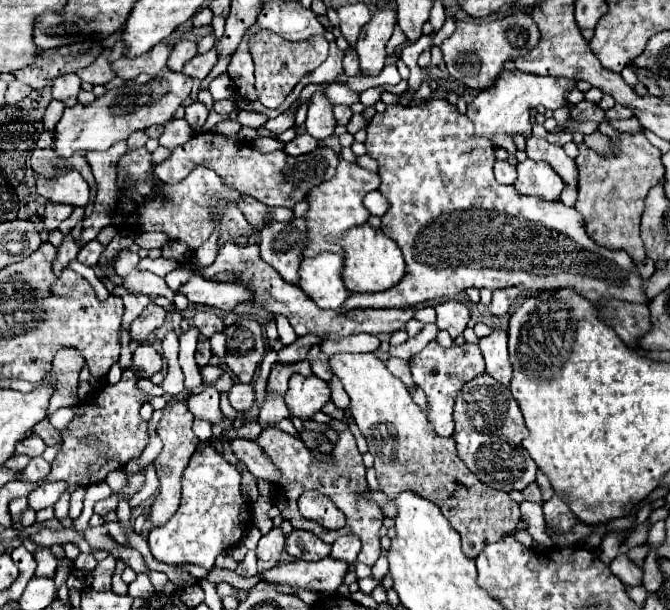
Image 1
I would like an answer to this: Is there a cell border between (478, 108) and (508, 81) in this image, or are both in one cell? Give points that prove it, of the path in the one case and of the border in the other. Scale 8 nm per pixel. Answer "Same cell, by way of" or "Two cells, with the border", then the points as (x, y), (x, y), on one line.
Same cell, by way of (488, 108)

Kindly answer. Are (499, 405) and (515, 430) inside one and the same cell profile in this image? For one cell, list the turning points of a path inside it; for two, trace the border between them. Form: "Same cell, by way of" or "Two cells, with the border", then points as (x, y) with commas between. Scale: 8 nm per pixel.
Same cell, by way of (503, 418)

